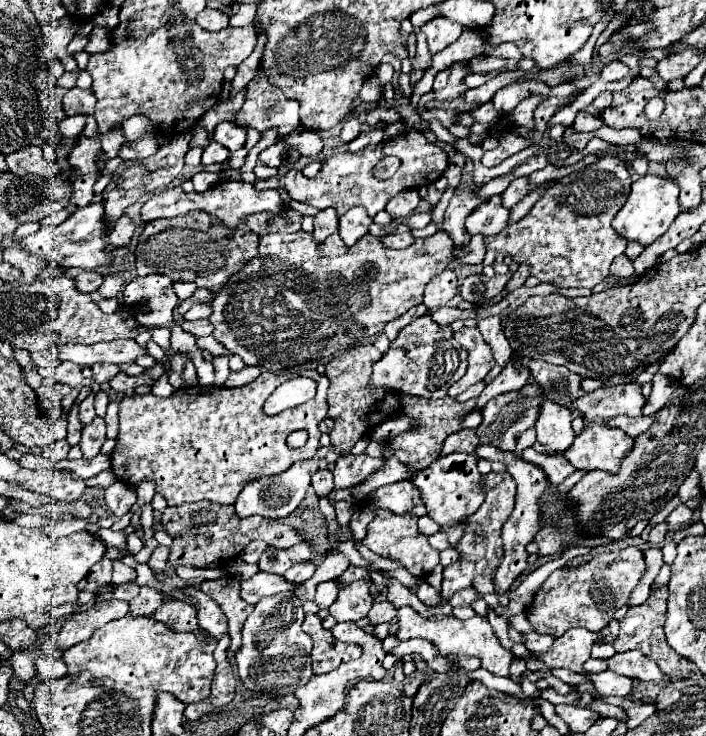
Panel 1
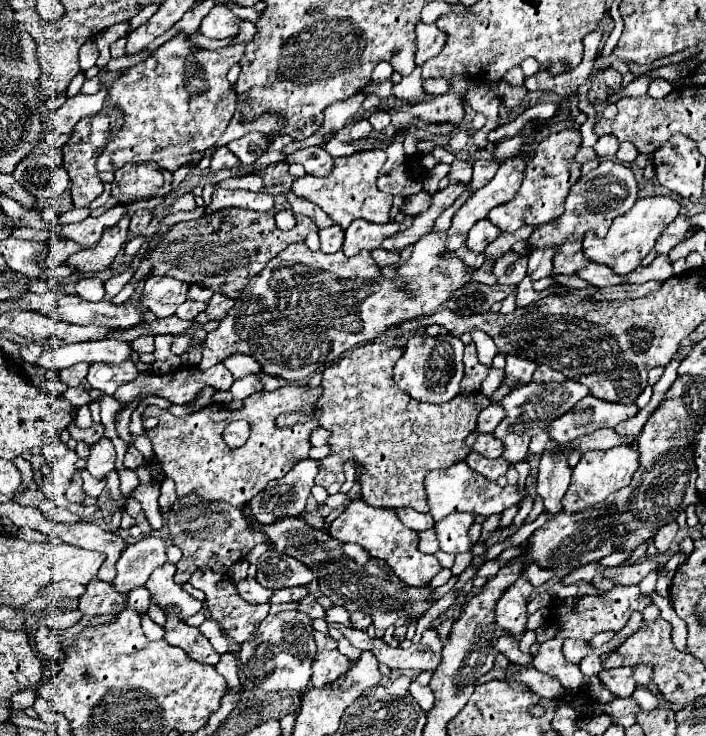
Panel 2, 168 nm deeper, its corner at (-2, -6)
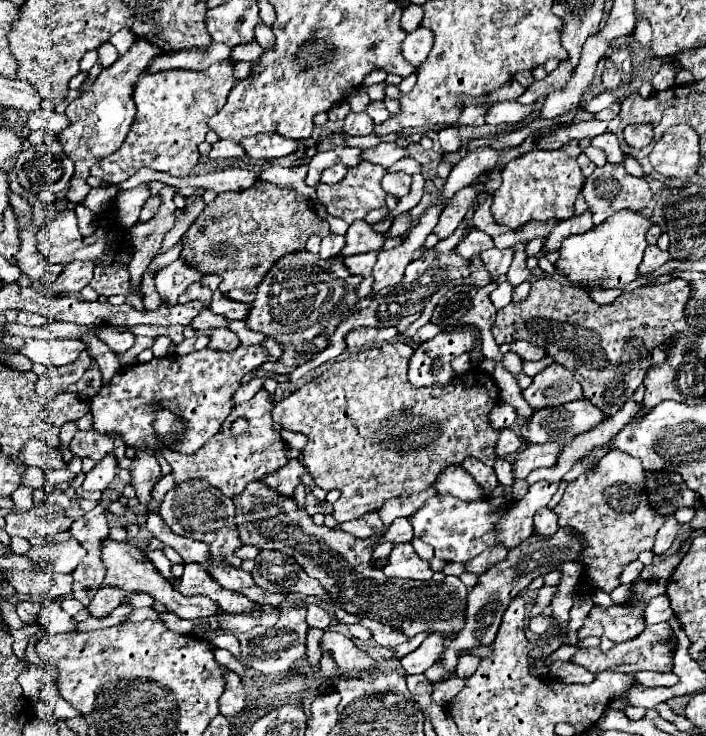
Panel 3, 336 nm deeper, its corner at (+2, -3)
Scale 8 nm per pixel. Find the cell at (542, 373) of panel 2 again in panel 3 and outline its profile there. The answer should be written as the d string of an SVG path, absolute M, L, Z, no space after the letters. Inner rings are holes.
M543 357L543 359L539 359L539 361L527 361L525 365L523 365L523 373L525 375L529 375L529 377L535 377L541 369L545 369L547 365L551 365L551 357Z

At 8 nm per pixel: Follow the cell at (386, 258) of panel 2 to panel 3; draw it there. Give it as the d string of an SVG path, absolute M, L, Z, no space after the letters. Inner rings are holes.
M363 253L363 255L355 255L355 257L345 257L343 263L349 269L349 273L353 275L361 275L361 277L369 277L371 269L377 261L377 253Z

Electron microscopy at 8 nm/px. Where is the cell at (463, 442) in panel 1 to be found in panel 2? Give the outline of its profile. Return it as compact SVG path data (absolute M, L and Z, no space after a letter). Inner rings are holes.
M473 432L465 438L465 444L473 450L483 454L485 458L497 458L501 456L501 444L499 440L495 440L491 434L481 434L481 432Z

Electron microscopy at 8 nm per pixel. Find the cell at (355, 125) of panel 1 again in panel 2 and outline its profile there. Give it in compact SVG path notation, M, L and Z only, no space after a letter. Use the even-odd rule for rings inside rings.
M359 120L359 122L355 122L353 126L351 126L351 138L353 140L361 140L361 138L367 138L369 134L371 134L371 124L369 124L369 120Z

